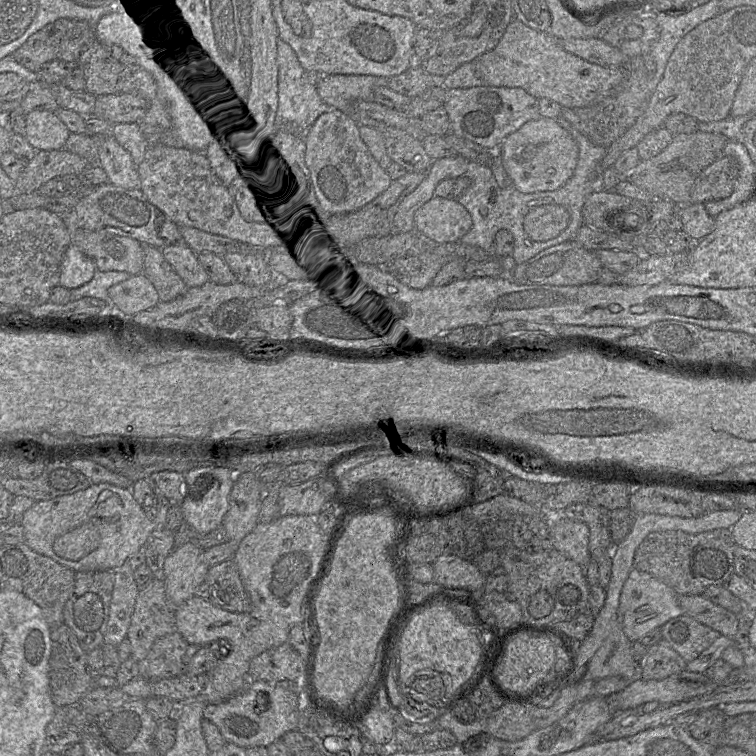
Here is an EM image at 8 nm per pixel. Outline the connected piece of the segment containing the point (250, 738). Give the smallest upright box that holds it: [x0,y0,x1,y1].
[203,680,298,748]

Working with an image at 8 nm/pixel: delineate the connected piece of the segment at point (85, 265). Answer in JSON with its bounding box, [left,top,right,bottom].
[59,243,96,290]

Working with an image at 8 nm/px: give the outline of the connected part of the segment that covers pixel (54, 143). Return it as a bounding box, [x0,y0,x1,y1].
[25,106,70,150]

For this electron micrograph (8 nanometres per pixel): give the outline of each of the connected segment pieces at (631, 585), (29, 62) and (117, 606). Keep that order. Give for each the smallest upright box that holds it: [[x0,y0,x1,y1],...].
[[618,567,683,643],[12,18,99,73],[104,560,139,647]]

